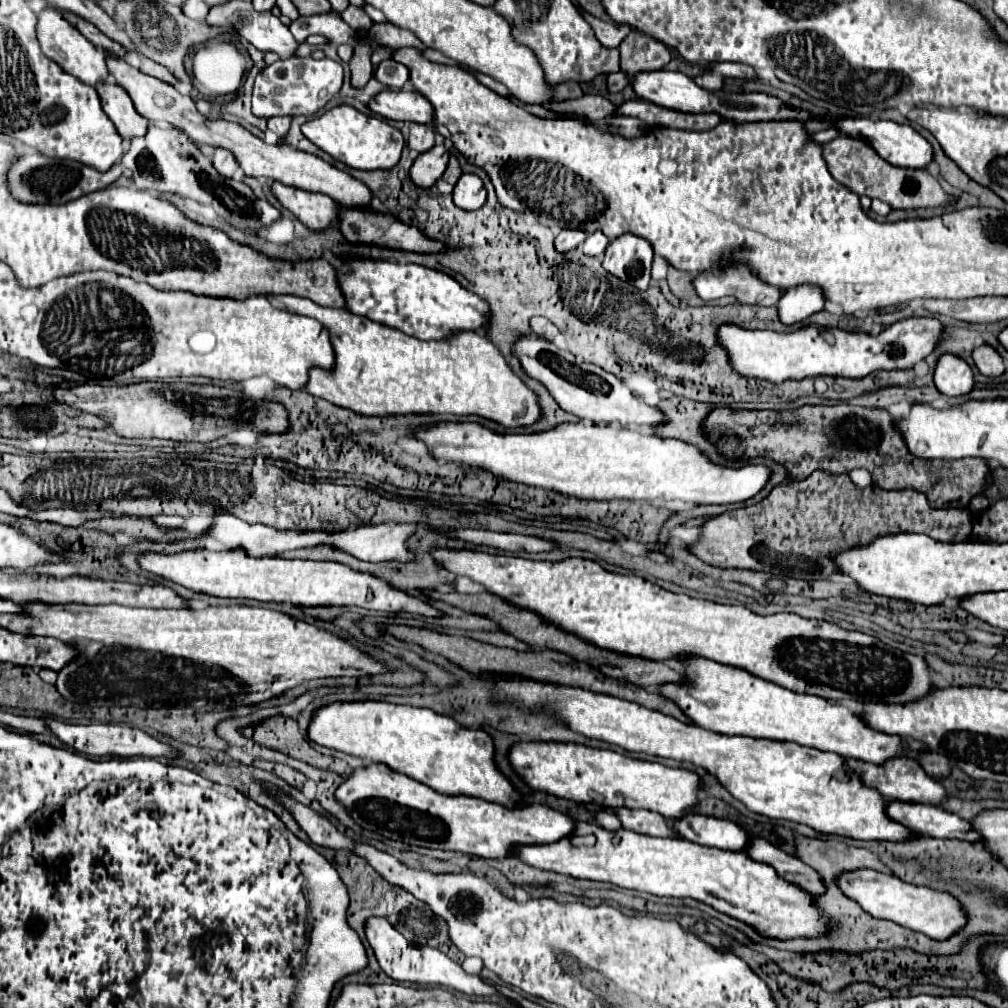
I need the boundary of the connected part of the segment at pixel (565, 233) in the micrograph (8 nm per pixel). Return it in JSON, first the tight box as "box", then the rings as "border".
{"box":[556,230,586,252],"border":[[[562,230],[556,236],[556,250],[560,252],[568,252],[572,248],[576,248],[580,242],[586,240],[586,230]]]}

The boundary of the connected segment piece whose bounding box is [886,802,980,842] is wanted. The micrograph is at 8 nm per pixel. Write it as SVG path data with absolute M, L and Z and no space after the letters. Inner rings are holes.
M888 802L886 814L894 822L902 822L908 830L932 838L958 838L966 842L980 842L968 820L936 806L922 806L914 802Z

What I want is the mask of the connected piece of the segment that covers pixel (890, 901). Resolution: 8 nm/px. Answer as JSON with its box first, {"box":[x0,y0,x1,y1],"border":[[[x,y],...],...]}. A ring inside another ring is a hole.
{"box":[834,870,966,940],"border":[[[850,870],[850,874],[838,874],[834,882],[848,898],[858,902],[862,910],[866,910],[870,916],[892,920],[904,928],[922,932],[936,940],[944,940],[952,936],[958,928],[966,924],[966,916],[960,904],[950,894],[938,892],[926,886],[906,884],[898,876],[892,876],[892,874],[882,874],[874,870]]]}

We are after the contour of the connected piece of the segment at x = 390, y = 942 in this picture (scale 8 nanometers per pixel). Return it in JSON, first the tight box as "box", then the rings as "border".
{"box":[366,918,502,996],"border":[[[370,918],[366,922],[366,938],[374,948],[376,960],[382,966],[382,970],[396,982],[412,982],[422,986],[446,986],[468,996],[502,996],[496,986],[482,982],[480,976],[468,974],[460,964],[450,960],[444,952],[430,946],[418,946],[414,942],[408,942],[398,930],[390,926],[386,918]]]}

